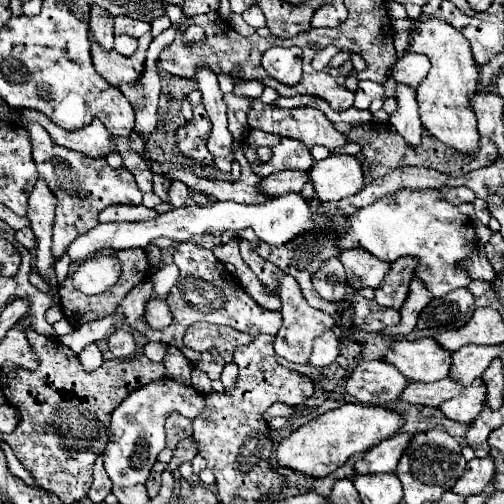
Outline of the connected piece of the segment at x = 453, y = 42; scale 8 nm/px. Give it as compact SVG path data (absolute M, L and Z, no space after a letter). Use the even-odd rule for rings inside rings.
M420 16L420 22L422 24L418 24L418 32L412 34L410 50L426 54L432 64L428 76L416 90L422 124L442 144L448 144L460 154L476 156L476 150L480 148L480 136L470 98L474 92L478 92L478 64L472 58L470 44L458 30L440 18Z

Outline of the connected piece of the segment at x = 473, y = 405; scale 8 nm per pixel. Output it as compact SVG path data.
M474 380L472 386L462 388L460 396L440 404L440 410L456 422L470 424L484 410L484 400L486 400L484 380Z

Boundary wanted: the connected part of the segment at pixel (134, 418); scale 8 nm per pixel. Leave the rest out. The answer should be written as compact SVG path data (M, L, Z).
M154 380L144 388L132 390L110 416L110 436L104 450L104 468L112 484L128 488L144 484L156 462L158 452L164 448L164 420L170 412L180 412L186 418L196 418L204 410L204 396L176 380Z

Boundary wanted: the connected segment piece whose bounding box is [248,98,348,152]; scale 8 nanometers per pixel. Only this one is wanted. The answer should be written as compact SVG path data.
M250 98L252 106L248 110L248 124L252 128L260 128L264 132L270 132L270 134L278 134L278 136L286 136L286 138L294 138L294 140L300 140L304 142L308 148L312 148L314 144L322 144L326 146L330 152L338 150L340 146L344 146L348 140L344 134L340 134L334 124L324 116L324 112L320 112L318 108L312 108L312 106L300 106L300 108L278 108L274 104L264 104L260 102L258 98Z

